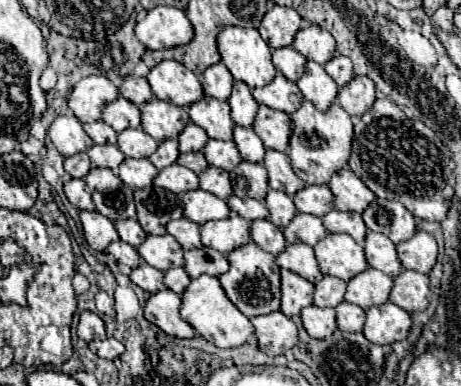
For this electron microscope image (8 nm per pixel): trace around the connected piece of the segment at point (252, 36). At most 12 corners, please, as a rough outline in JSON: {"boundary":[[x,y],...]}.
{"boundary":[[222,29],[218,51],[250,89],[276,75],[256,29]]}

